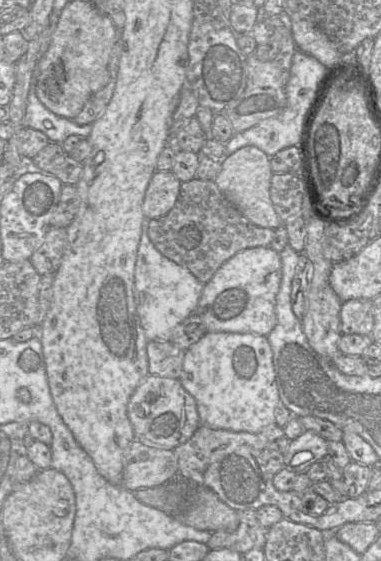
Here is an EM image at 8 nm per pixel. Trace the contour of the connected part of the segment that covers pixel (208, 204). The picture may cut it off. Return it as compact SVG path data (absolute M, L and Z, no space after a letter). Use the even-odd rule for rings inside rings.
M193 178L181 182L178 199L166 215L149 220L148 236L158 251L187 268L205 285L239 251L269 246L274 229L253 224L227 200L214 181Z

